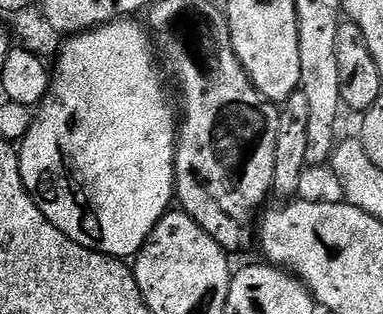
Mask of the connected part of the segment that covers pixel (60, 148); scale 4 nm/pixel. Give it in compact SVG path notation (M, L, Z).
M119 19L117 21L110 22L108 25L100 25L96 29L87 29L85 33L73 34L73 36L67 40L70 42L68 42L67 45L59 51L58 62L56 62L55 65L52 65L50 89L46 92L46 97L43 99L41 105L37 106L36 112L34 113L34 122L30 125L30 129L26 133L25 137L22 138L20 148L18 149L18 162L20 163L20 175L22 176L22 182L24 183L26 190L30 193L30 198L40 207L40 211L43 215L47 217L51 223L57 227L57 229L64 231L64 235L68 235L68 239L70 241L80 243L80 247L88 247L89 249L95 249L97 253L103 253L109 257L120 257L123 259L133 259L137 257L138 252L140 252L144 247L144 243L148 239L148 235L152 235L152 231L156 227L156 223L160 223L160 219L165 213L171 212L172 202L176 197L176 190L174 188L174 150L178 143L178 130L180 128L180 117L176 112L176 105L173 105L173 103L170 102L170 93L166 90L165 83L162 82L163 70L161 68L158 70L157 67L154 66L154 53L156 57L156 49L152 44L151 34L147 32L143 26L142 30L141 27L134 21L137 20Z

